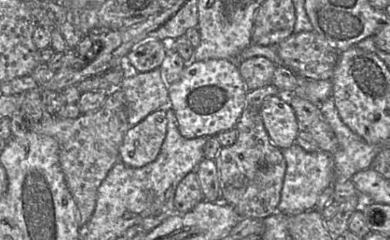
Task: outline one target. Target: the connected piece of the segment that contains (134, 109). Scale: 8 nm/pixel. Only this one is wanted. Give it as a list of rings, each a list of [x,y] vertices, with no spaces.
[[[159,67],[124,77],[119,89],[126,99],[130,126],[135,126],[169,101],[169,84],[163,79]]]

